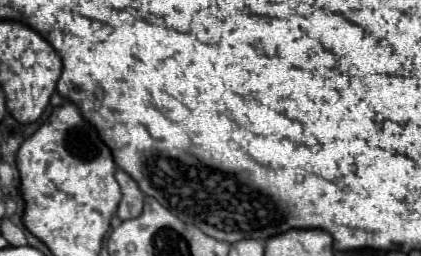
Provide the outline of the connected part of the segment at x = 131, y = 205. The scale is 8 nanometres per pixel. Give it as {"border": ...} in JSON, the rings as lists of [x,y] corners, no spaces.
{"border":[[[117,170],[115,174],[119,186],[121,186],[121,192],[123,192],[123,198],[121,198],[121,204],[119,204],[119,210],[117,210],[117,216],[121,220],[129,220],[129,218],[137,218],[143,210],[143,192],[139,190],[137,182],[123,170]]]}

